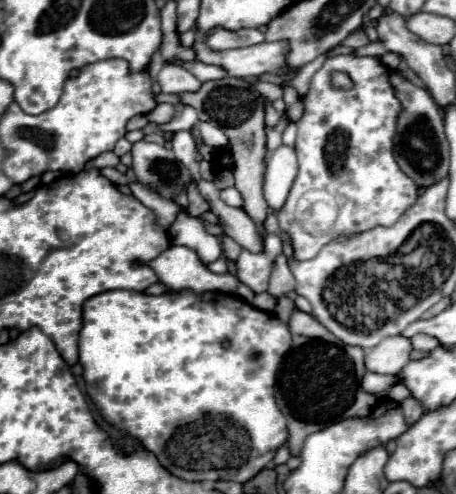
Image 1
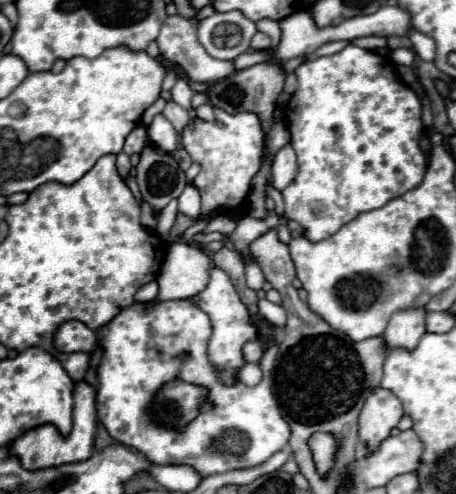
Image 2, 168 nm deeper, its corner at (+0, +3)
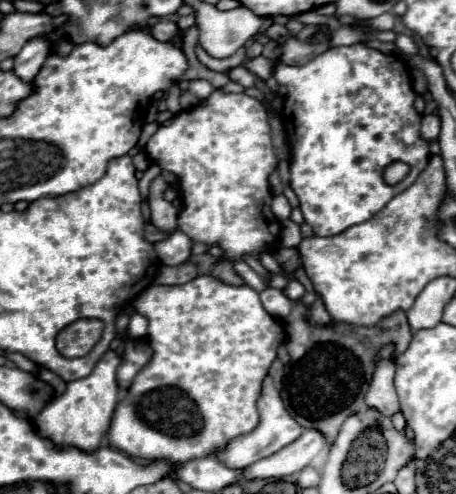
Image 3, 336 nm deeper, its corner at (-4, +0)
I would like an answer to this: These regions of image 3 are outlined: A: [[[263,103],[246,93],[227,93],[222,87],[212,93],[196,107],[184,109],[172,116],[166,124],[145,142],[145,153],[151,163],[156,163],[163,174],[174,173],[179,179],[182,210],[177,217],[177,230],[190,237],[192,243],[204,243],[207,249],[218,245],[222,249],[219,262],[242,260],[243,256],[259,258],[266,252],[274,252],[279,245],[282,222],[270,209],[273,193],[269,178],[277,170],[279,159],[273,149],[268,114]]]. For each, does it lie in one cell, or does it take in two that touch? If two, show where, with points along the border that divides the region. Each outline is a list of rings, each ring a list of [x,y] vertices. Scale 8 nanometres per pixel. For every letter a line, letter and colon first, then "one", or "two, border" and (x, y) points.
A: one

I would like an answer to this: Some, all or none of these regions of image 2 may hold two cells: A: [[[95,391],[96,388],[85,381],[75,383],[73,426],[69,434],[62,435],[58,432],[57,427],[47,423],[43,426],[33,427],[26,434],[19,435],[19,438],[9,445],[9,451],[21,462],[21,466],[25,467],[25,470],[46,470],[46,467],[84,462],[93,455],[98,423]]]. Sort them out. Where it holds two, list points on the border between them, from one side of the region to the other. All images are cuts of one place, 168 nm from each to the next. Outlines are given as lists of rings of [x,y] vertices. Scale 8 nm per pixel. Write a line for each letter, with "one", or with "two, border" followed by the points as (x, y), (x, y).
A: one

